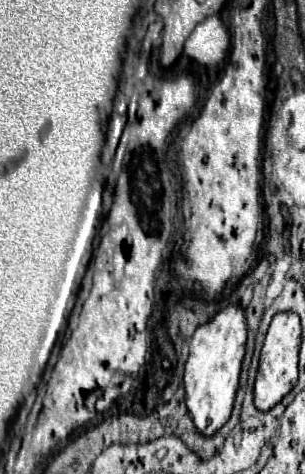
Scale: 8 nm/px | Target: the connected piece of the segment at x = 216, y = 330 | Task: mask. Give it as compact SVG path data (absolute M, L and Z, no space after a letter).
M229 303L217 311L211 321L199 325L189 343L189 359L185 363L185 403L195 427L203 435L213 435L231 415L235 393L239 387L241 363L247 343L247 317L239 303Z

